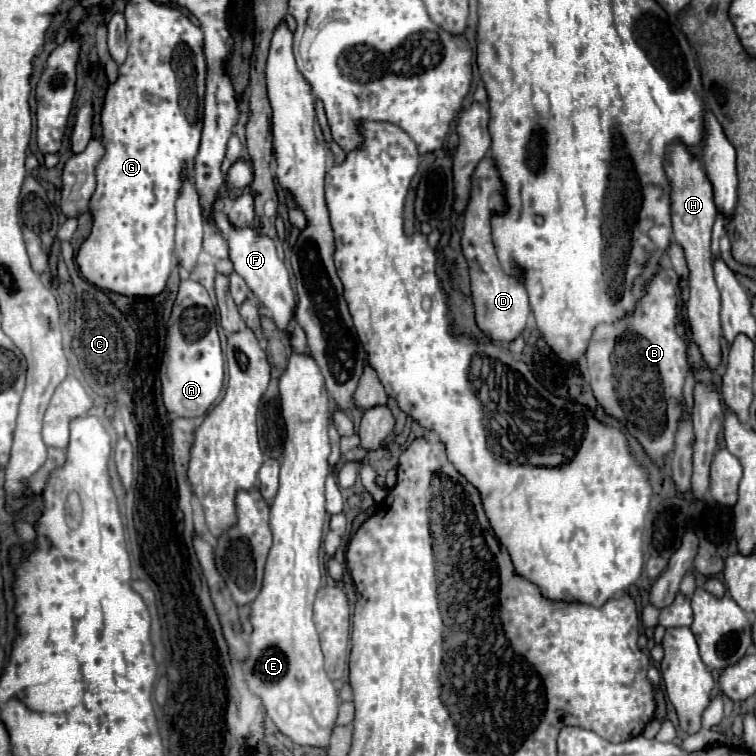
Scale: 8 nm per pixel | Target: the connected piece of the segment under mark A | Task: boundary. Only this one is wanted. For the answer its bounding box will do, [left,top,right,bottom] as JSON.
[162,279,224,417]

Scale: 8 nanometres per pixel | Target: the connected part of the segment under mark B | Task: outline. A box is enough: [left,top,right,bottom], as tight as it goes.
[584,269,688,465]

